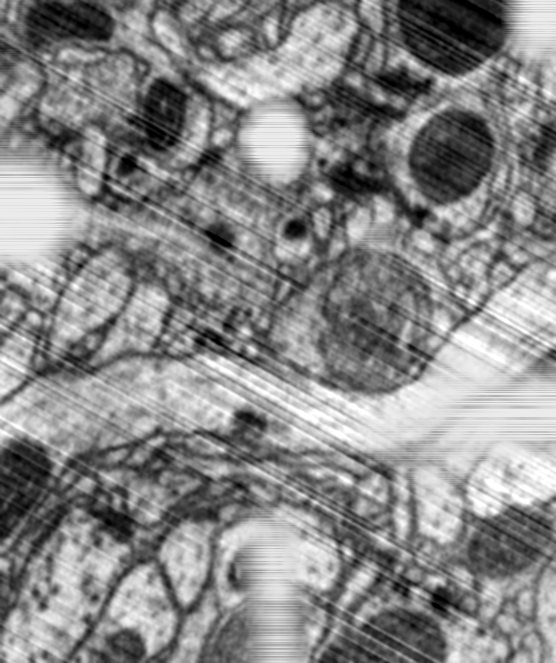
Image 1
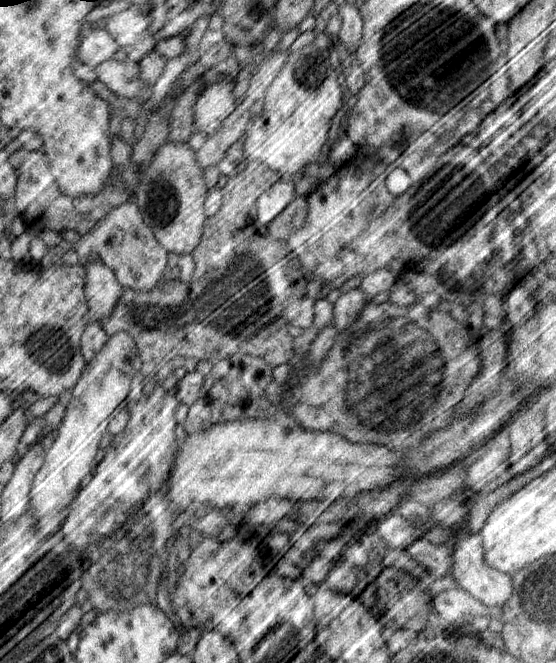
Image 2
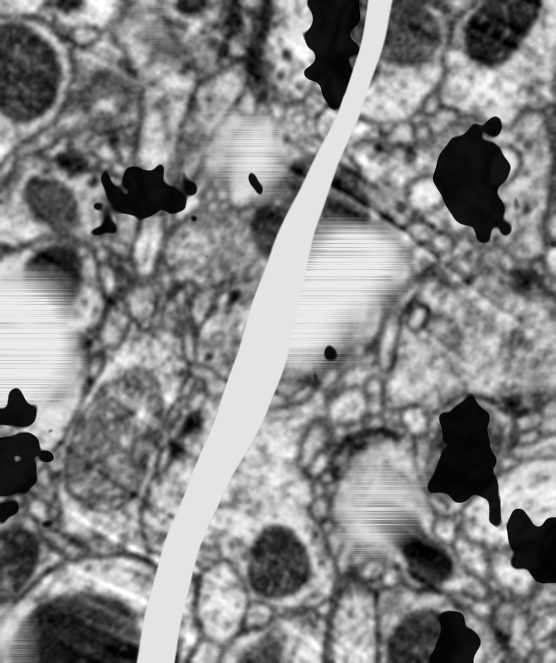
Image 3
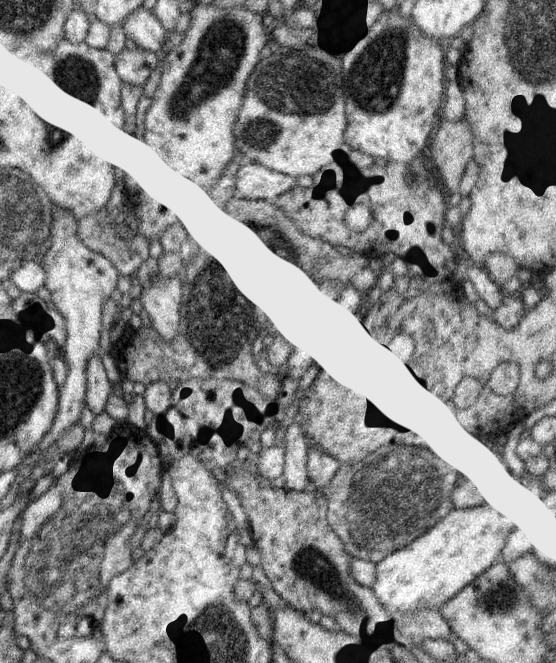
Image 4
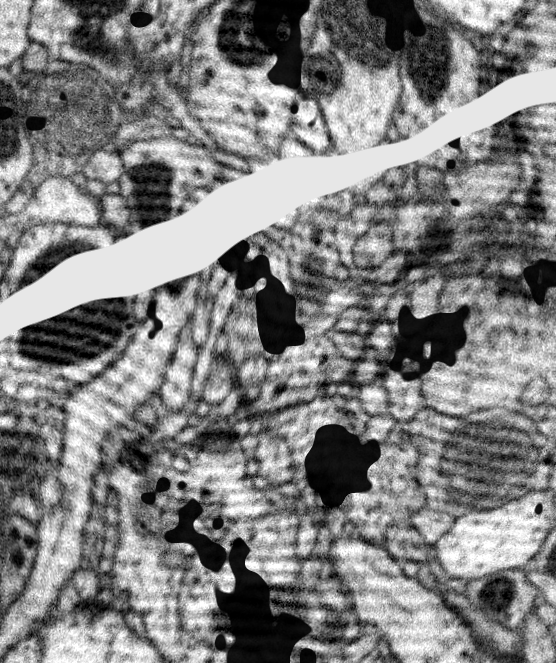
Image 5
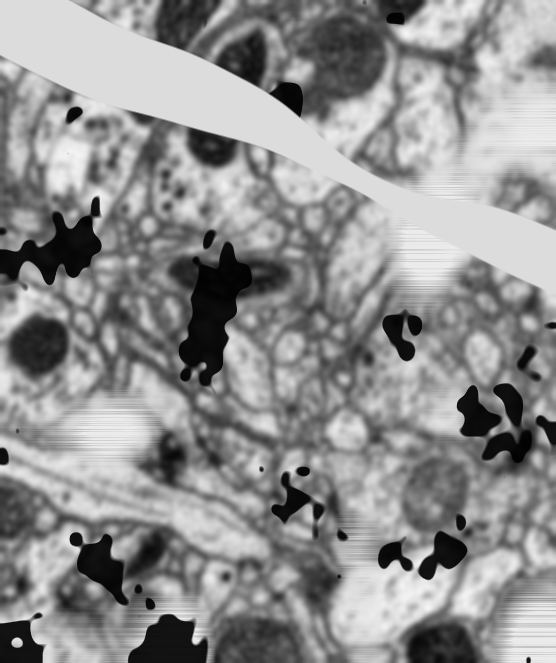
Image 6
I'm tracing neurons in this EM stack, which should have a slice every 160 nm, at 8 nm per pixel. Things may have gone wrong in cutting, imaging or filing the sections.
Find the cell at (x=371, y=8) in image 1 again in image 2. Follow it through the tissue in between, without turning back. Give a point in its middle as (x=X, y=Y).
(x=352, y=27)

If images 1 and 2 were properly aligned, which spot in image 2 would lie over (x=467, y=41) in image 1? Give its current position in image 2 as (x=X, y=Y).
(x=445, y=86)

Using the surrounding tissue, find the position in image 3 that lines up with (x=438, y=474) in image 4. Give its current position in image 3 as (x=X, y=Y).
(x=508, y=437)

